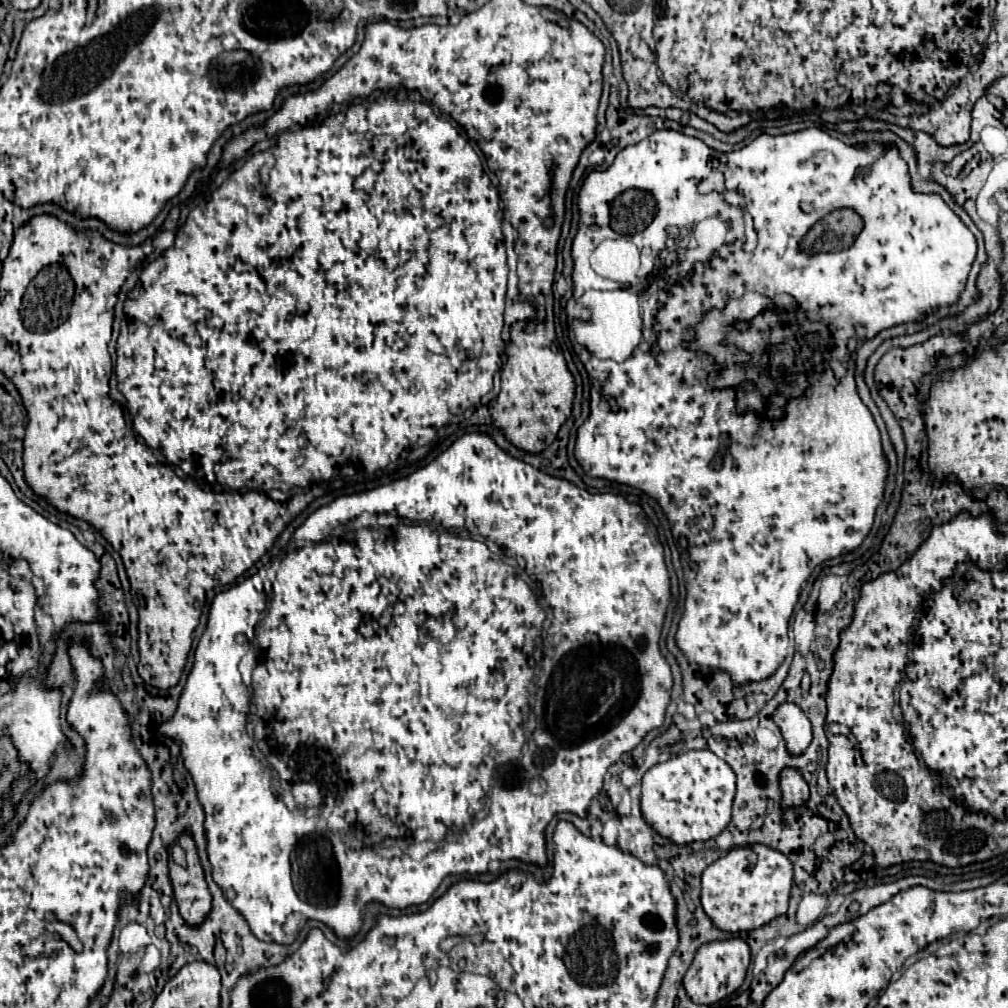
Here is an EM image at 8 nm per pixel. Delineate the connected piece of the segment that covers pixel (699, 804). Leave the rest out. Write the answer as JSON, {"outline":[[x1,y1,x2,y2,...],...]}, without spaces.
{"outline":[[691,749,665,763,653,765,641,781,641,813,665,839,683,845,717,837,731,821,735,773,709,749]]}

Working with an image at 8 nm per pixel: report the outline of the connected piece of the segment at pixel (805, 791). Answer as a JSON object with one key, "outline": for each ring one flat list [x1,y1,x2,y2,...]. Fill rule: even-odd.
{"outline":[[785,769,781,773,781,795,783,795,783,799,781,799,783,809,799,807,799,805,807,803,807,799,809,799,809,787,807,787,807,783,801,777,799,771]]}

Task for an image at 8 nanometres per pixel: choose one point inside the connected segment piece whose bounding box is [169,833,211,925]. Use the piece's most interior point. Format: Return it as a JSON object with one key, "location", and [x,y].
{"location":[191,893]}

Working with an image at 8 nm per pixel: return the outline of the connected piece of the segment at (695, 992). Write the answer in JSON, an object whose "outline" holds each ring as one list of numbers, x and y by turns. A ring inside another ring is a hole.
{"outline":[[731,937,723,941,711,941,697,949,693,963,683,978,683,987,695,1003,711,1005,739,989,739,985,745,979,747,967,749,967,749,945,745,943,745,939]]}

